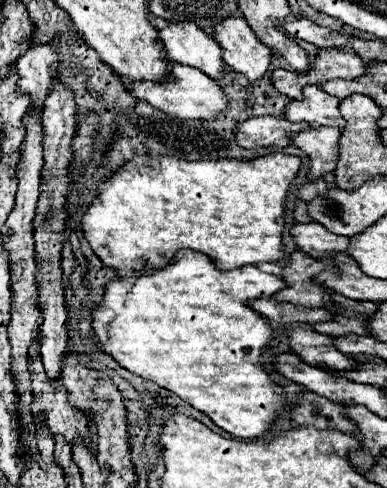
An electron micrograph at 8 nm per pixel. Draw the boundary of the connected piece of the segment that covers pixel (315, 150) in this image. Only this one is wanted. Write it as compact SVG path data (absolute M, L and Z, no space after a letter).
M331 126L309 128L291 136L291 144L303 150L309 158L309 178L317 180L321 178L321 174L335 170L339 136L341 130Z

